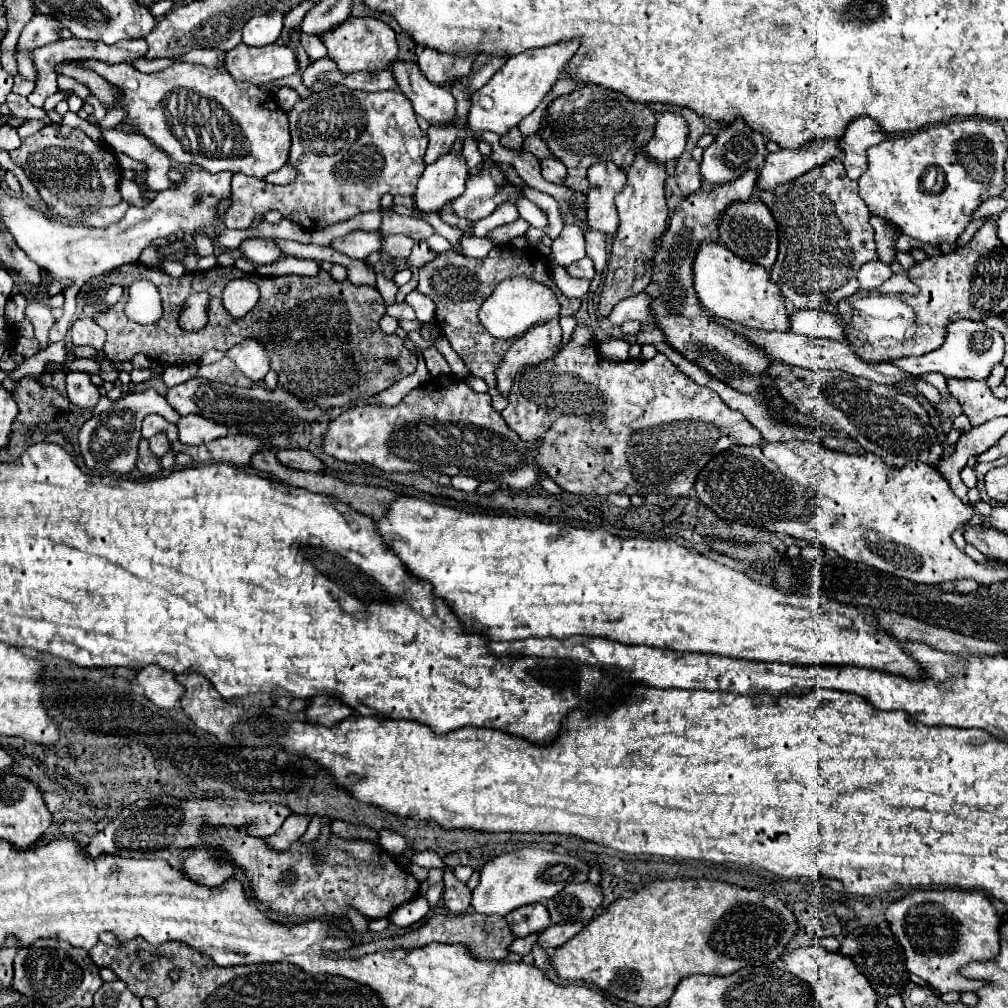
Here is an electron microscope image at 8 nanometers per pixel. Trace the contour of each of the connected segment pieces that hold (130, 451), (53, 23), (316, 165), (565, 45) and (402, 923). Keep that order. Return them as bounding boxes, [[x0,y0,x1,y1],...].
[[78,389,180,473],[18,13,64,79],[224,85,428,229],[468,39,580,137],[390,897,430,927]]

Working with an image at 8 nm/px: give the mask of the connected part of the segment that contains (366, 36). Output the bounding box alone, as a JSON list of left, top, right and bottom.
[320,17,398,71]

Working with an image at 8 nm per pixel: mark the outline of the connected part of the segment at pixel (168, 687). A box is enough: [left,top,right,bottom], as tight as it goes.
[136,665,184,707]

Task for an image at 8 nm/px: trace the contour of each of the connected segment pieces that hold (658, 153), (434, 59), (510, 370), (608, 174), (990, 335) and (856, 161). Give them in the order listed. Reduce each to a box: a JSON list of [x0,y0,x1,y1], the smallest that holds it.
[[644,111,688,163],[418,47,476,85],[496,325,564,395],[586,161,626,235],[890,319,1004,379],[840,117,884,179]]

